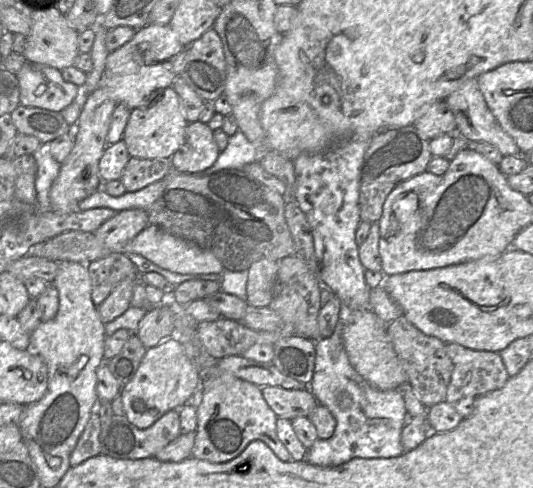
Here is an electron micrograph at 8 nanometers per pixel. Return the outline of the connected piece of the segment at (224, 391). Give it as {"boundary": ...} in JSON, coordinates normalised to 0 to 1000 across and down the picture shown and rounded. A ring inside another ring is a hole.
{"boundary":[[[388,732],[388,775],[379,779],[379,816],[368,828],[370,875],[358,934],[402,949],[445,936],[477,902],[499,908],[529,945],[548,934],[520,891],[522,852],[501,828],[486,791],[450,777],[428,760],[413,760],[405,740]]]}

